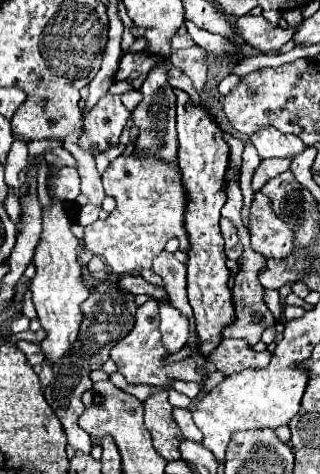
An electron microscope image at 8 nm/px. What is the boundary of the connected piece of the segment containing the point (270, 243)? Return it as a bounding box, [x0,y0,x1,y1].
[249,191,295,259]

